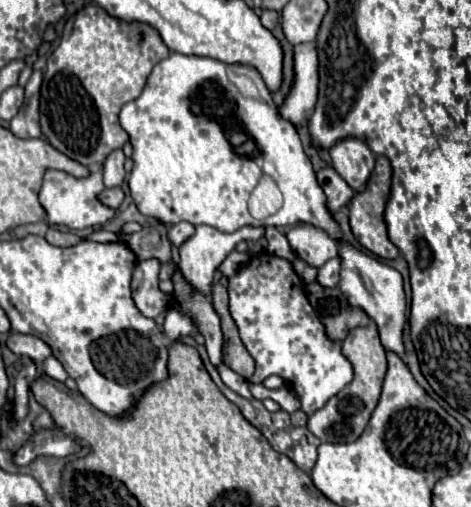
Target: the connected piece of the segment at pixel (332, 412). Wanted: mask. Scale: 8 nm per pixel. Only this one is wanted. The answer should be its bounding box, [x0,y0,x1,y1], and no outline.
[308,324,386,442]

